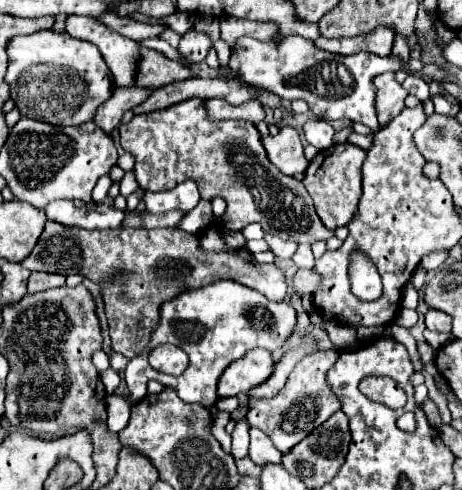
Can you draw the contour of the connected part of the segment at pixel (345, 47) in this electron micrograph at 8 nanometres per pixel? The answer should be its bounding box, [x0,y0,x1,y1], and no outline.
[316,27,396,57]

